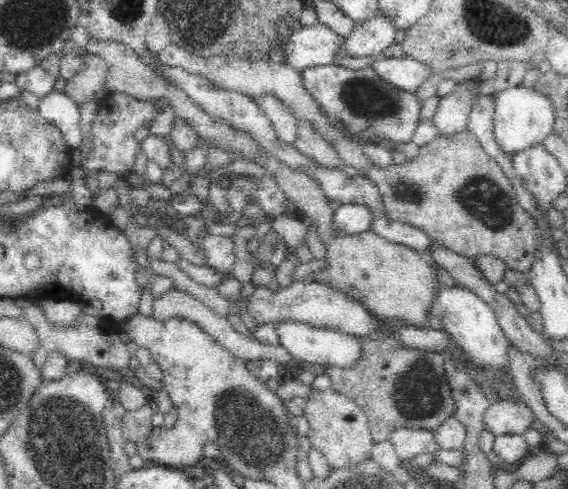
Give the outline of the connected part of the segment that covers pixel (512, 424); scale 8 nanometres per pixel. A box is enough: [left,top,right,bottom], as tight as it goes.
[484,390,536,437]

